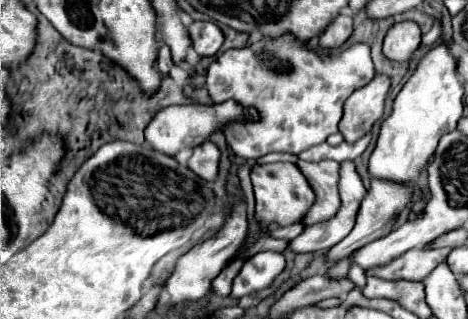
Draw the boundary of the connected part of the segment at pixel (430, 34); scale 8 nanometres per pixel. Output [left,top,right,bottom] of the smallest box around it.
[421,20,441,48]

